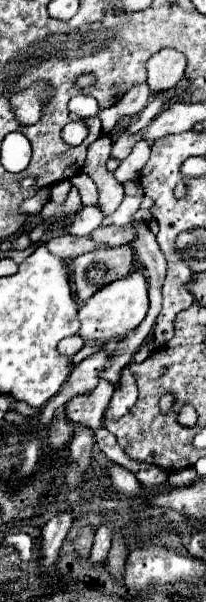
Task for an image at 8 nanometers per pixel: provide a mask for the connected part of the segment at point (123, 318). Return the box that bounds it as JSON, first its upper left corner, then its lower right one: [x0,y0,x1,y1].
[79,272,149,340]

